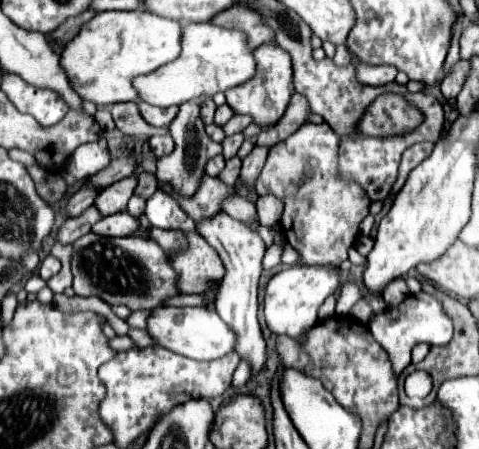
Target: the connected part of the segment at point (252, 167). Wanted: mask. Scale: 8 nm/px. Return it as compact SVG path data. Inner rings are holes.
M254 147L252 153L242 161L242 169L240 169L240 181L248 187L248 189L254 189L254 183L264 167L264 161L266 161L266 153L268 149L258 149Z

